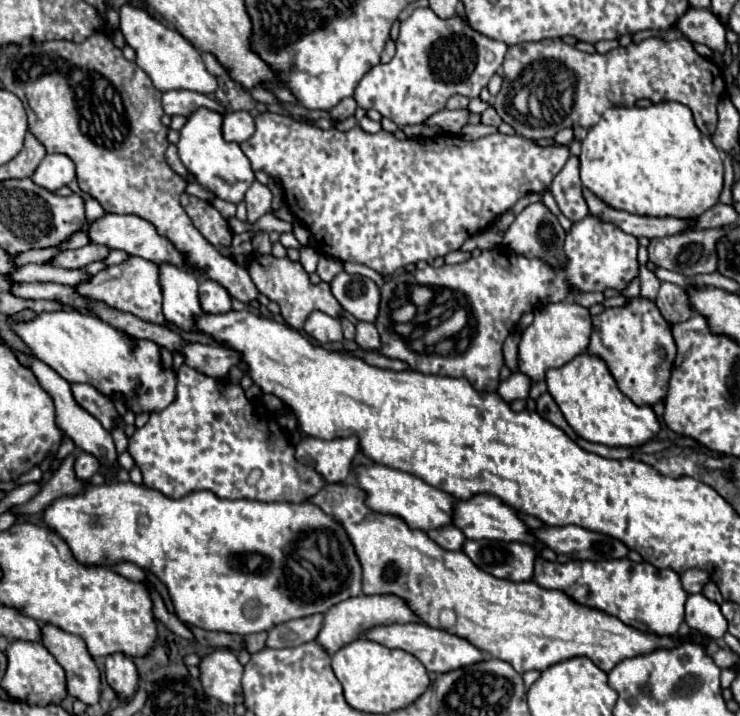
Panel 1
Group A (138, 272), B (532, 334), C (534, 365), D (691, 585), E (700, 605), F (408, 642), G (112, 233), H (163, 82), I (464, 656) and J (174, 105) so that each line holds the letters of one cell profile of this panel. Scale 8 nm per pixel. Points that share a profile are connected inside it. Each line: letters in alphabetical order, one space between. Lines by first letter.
A
B C
D
E
F I
G
H
J

